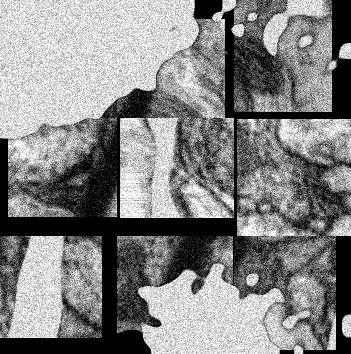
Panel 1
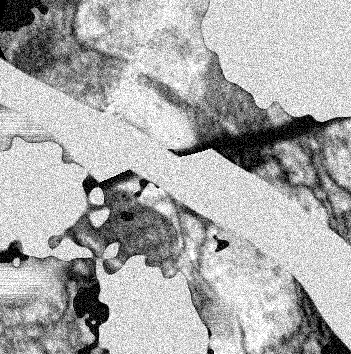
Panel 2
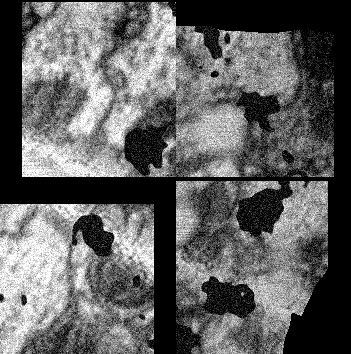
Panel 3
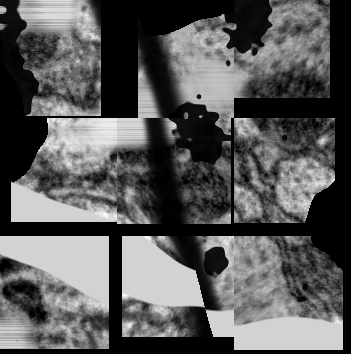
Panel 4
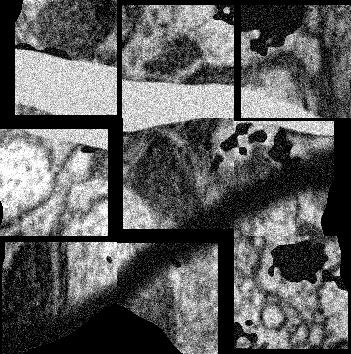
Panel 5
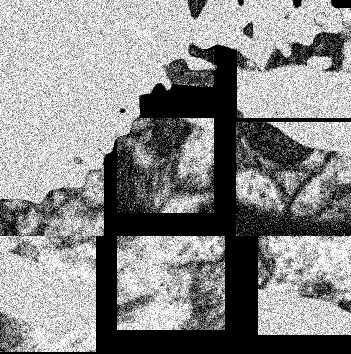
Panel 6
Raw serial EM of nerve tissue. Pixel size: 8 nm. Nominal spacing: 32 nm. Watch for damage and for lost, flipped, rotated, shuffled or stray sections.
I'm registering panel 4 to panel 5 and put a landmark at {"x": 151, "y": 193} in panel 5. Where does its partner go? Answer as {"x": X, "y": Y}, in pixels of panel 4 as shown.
{"x": 210, "y": 212}

